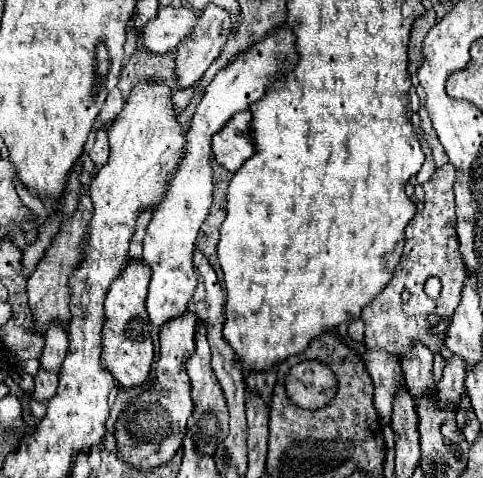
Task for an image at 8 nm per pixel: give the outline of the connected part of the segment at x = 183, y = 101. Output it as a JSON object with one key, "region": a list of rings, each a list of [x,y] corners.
{"region":[[[181,89],[181,91],[175,91],[173,93],[173,103],[175,103],[175,107],[179,109],[179,111],[183,111],[187,105],[189,105],[189,99],[193,97],[193,89]]]}

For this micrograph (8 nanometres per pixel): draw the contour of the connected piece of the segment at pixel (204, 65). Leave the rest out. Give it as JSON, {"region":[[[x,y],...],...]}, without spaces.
{"region":[[[207,5],[197,21],[197,29],[193,29],[193,37],[189,37],[189,41],[185,41],[185,45],[181,45],[181,49],[177,49],[177,81],[181,87],[191,87],[193,83],[197,83],[205,71],[209,69],[209,65],[221,55],[229,33],[231,33],[231,15],[229,11],[221,9],[219,5]]]}

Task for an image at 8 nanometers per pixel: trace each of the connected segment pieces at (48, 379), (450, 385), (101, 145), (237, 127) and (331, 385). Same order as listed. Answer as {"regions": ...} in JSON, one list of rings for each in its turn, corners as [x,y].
{"regions":[[[[39,369],[39,373],[35,375],[33,399],[39,401],[39,403],[47,403],[55,395],[55,391],[57,391],[57,381],[59,381],[59,377],[55,373]]],[[[453,355],[447,361],[443,369],[443,377],[437,383],[437,391],[443,407],[449,407],[453,411],[459,409],[459,403],[465,393],[465,361],[461,361],[461,357]]],[[[105,131],[95,133],[95,141],[89,145],[89,157],[97,167],[103,167],[109,157],[109,139]]],[[[241,111],[235,113],[233,119],[213,137],[211,149],[215,159],[227,169],[235,171],[239,169],[245,159],[249,159],[255,153],[253,141],[249,139],[249,127],[251,125],[251,113]]],[[[303,361],[285,377],[289,399],[301,409],[321,409],[337,395],[337,377],[333,369],[321,361]]]]}

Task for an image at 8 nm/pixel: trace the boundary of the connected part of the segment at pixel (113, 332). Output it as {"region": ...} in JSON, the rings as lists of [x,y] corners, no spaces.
{"region":[[[129,261],[125,271],[111,285],[105,299],[105,325],[103,325],[103,353],[101,363],[113,375],[121,389],[133,389],[149,379],[153,363],[153,341],[149,333],[149,317],[145,311],[147,285],[151,269],[143,261]]]}

